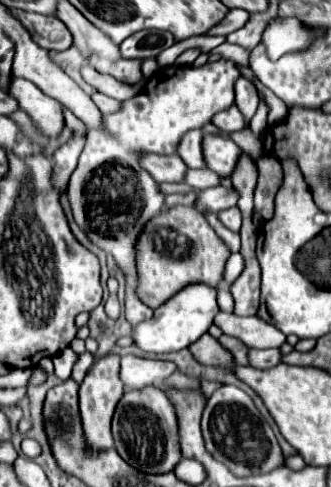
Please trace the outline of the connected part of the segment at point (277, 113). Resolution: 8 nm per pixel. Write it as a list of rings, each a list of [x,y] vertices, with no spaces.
[[[256,77],[253,79],[253,84],[263,98],[269,108],[267,124],[268,126],[276,125],[286,116],[287,107],[281,99],[279,99],[271,90],[266,88]]]

